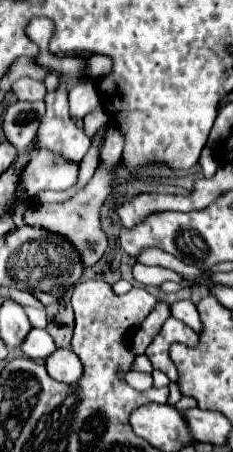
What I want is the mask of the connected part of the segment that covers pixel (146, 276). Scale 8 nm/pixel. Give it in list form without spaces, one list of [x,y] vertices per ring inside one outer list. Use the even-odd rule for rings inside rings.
[[[136,262],[134,280],[144,286],[162,286],[164,282],[182,282],[182,276],[178,272],[162,268],[162,266],[146,266],[146,264]]]

